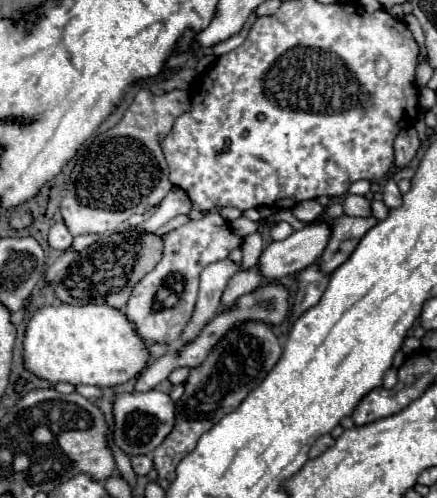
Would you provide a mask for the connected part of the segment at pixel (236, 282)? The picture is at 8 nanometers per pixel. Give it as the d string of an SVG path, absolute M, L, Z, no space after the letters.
M258 267L250 269L250 271L238 271L230 283L226 285L224 293L222 293L222 311L226 309L232 309L238 301L238 297L246 295L246 293L252 293L256 287L260 287L262 283L262 275L258 273Z

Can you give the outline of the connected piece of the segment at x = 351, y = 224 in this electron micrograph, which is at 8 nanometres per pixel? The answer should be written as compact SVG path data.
M340 215L336 219L326 219L332 235L330 241L320 255L320 259L314 261L314 265L330 275L334 273L356 249L358 241L366 235L368 229L372 229L378 219L376 217L350 217L350 215Z

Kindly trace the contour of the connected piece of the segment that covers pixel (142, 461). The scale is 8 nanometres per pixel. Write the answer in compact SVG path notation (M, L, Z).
M136 455L136 457L130 457L132 461L132 469L136 475L148 475L150 469L152 469L152 459L146 457L146 455Z

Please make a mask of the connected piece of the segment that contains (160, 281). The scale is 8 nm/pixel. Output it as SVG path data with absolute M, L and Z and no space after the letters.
M210 213L166 233L162 243L162 261L132 289L126 305L126 317L136 325L136 333L146 343L170 345L180 339L186 323L192 317L198 297L200 271L210 263L226 259L232 249L242 245L242 239L230 229L228 221L224 221L218 213Z

